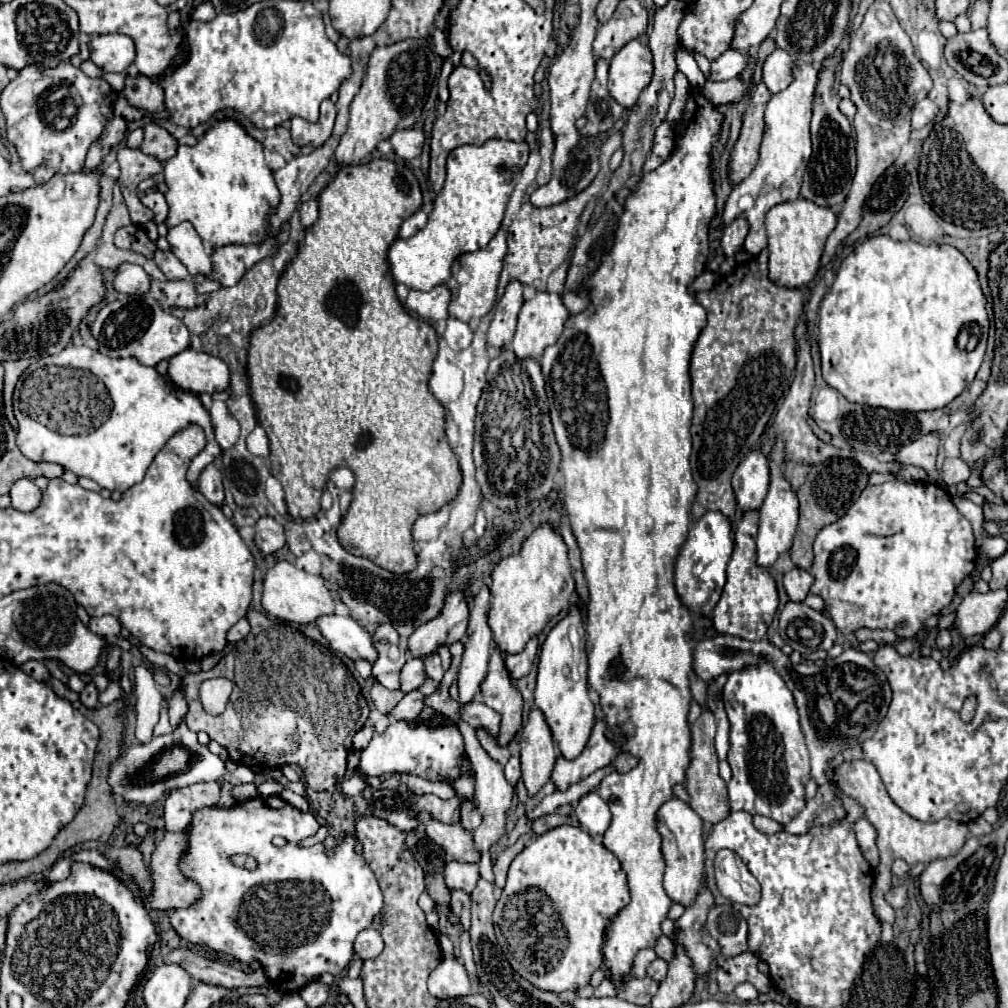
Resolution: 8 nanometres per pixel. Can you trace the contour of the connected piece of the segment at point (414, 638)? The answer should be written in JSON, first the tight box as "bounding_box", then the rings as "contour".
{"bounding_box":[407,591,469,659],"contour":[[[463,591],[447,595],[441,615],[425,625],[421,625],[407,641],[409,657],[425,659],[439,651],[441,645],[451,647],[467,635],[469,607]]]}

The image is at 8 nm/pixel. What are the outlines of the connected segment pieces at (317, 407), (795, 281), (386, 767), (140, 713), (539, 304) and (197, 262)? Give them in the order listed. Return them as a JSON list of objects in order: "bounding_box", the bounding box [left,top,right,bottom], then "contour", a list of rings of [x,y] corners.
[{"bounding_box":[247,159,461,575],"contour":[[[373,159],[367,165],[347,165],[343,167],[335,181],[327,185],[319,195],[319,219],[313,227],[307,229],[307,235],[299,247],[297,257],[291,261],[291,265],[285,269],[285,275],[281,275],[281,283],[277,287],[279,295],[279,307],[277,315],[269,325],[261,325],[257,331],[251,333],[251,345],[249,345],[249,359],[247,359],[247,371],[251,379],[251,399],[257,407],[257,419],[259,425],[263,425],[269,447],[271,447],[271,473],[279,477],[279,481],[285,487],[285,501],[289,515],[295,519],[309,519],[311,515],[321,511],[321,495],[325,491],[325,483],[329,481],[329,475],[333,469],[349,467],[355,475],[355,487],[353,487],[353,503],[343,519],[343,525],[339,527],[339,541],[341,545],[359,557],[365,557],[373,561],[379,567],[385,567],[391,573],[403,575],[417,567],[417,555],[413,551],[413,537],[411,529],[417,517],[439,511],[449,501],[453,501],[461,489],[461,469],[459,461],[453,453],[453,449],[447,443],[445,437],[445,415],[447,409],[433,397],[429,391],[429,377],[433,359],[437,357],[437,333],[435,329],[419,329],[419,319],[409,315],[403,305],[397,299],[395,293],[395,281],[389,271],[387,253],[393,241],[397,239],[401,223],[411,217],[415,211],[419,211],[423,203],[419,181],[413,175],[413,171],[405,165],[397,165],[389,159]]]},{"bounding_box":[765,197,837,289],"contour":[[[799,197],[795,201],[787,201],[775,205],[765,217],[767,235],[769,235],[769,279],[775,285],[787,289],[799,289],[811,283],[819,271],[819,259],[823,255],[825,241],[829,233],[835,229],[837,217],[827,207],[819,207]]]},{"bounding_box":[337,719,475,801],"contour":[[[427,719],[417,721],[395,721],[387,727],[385,733],[375,733],[369,747],[361,751],[361,763],[357,771],[351,777],[345,777],[341,783],[337,783],[337,789],[343,795],[355,797],[361,795],[369,783],[367,777],[381,777],[385,773],[407,773],[415,777],[429,779],[433,783],[449,783],[457,797],[461,801],[473,801],[475,799],[475,771],[469,763],[469,757],[465,753],[463,735],[457,729],[457,725],[441,725],[441,727],[429,727],[425,725]]]},{"bounding_box":[135,667,161,743],"contour":[[[147,667],[135,669],[135,693],[137,693],[137,741],[149,743],[153,739],[153,727],[159,719],[161,709],[161,691],[157,689],[153,675]]]},{"bounding_box":[511,291,569,359],"contour":[[[547,291],[537,293],[521,307],[511,349],[519,359],[525,357],[539,359],[543,349],[559,339],[567,319],[569,309],[563,305],[561,295]]]},{"bounding_box":[167,223,211,277],"contour":[[[181,223],[169,229],[167,241],[171,245],[171,253],[189,269],[193,277],[207,277],[211,273],[211,257],[191,223]]]}]

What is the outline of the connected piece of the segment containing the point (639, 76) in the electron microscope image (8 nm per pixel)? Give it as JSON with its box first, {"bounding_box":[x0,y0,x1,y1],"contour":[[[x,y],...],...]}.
{"bounding_box":[609,39,653,109],"contour":[[[633,39],[611,59],[609,93],[619,105],[631,109],[641,91],[651,83],[651,77],[653,55],[647,45],[641,45],[637,39]]]}

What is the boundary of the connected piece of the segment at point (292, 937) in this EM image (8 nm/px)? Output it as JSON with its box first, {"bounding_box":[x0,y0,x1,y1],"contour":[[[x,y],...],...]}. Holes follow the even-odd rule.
{"bounding_box":[169,795,383,991],"contour":[[[269,795],[269,797],[255,797],[255,799],[249,799],[249,801],[241,801],[237,805],[233,805],[231,809],[215,809],[215,807],[205,807],[201,811],[195,811],[193,813],[193,823],[191,823],[191,835],[189,835],[189,851],[187,855],[181,859],[181,871],[185,877],[193,879],[195,883],[201,885],[203,889],[203,897],[189,909],[173,909],[169,915],[171,915],[171,925],[173,929],[177,931],[177,935],[189,943],[203,943],[203,945],[209,945],[211,949],[219,951],[219,953],[227,953],[231,957],[235,957],[237,961],[241,963],[251,963],[251,961],[259,961],[263,965],[263,969],[267,971],[267,977],[275,983],[277,989],[281,991],[297,991],[301,987],[305,987],[307,983],[311,983],[313,979],[317,979],[319,975],[323,973],[331,973],[331,975],[339,975],[347,969],[351,957],[353,957],[353,943],[355,943],[355,937],[359,931],[367,929],[373,925],[373,917],[381,911],[383,907],[383,895],[381,895],[381,889],[379,889],[379,883],[373,875],[373,871],[367,867],[367,861],[361,853],[357,853],[355,849],[355,839],[353,837],[345,837],[343,841],[339,841],[331,851],[325,851],[325,847],[321,843],[315,843],[311,847],[299,847],[299,841],[307,839],[307,837],[313,837],[319,829],[319,823],[317,819],[313,817],[313,813],[303,813],[295,807],[291,807],[289,803],[285,803],[281,797],[277,795]],[[273,837],[285,837],[287,839],[287,845],[285,847],[277,847],[273,845]],[[235,853],[241,853],[241,855],[251,855],[255,861],[257,861],[257,869],[255,871],[249,871],[245,867],[235,867],[231,865],[229,857],[235,855]],[[325,855],[329,855],[329,863],[333,863],[333,867],[337,867],[337,873],[321,873],[321,861],[325,861]]]}

